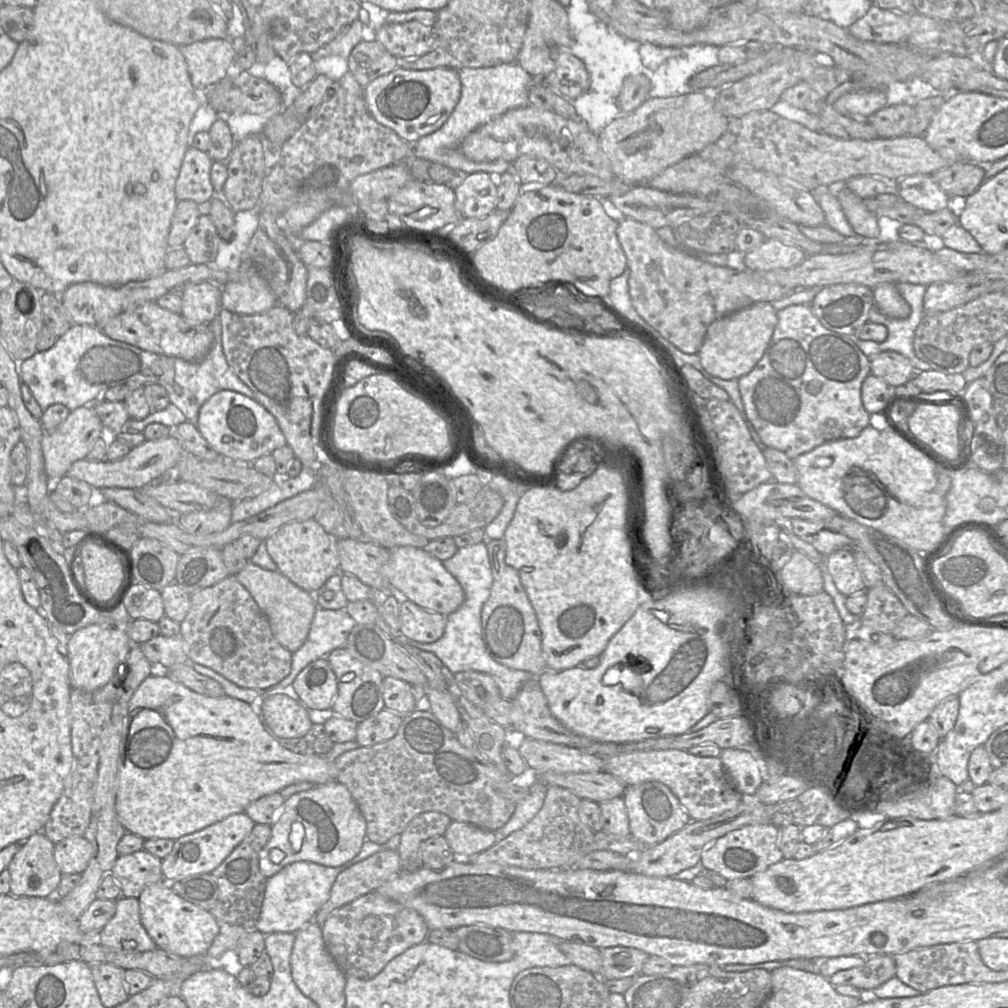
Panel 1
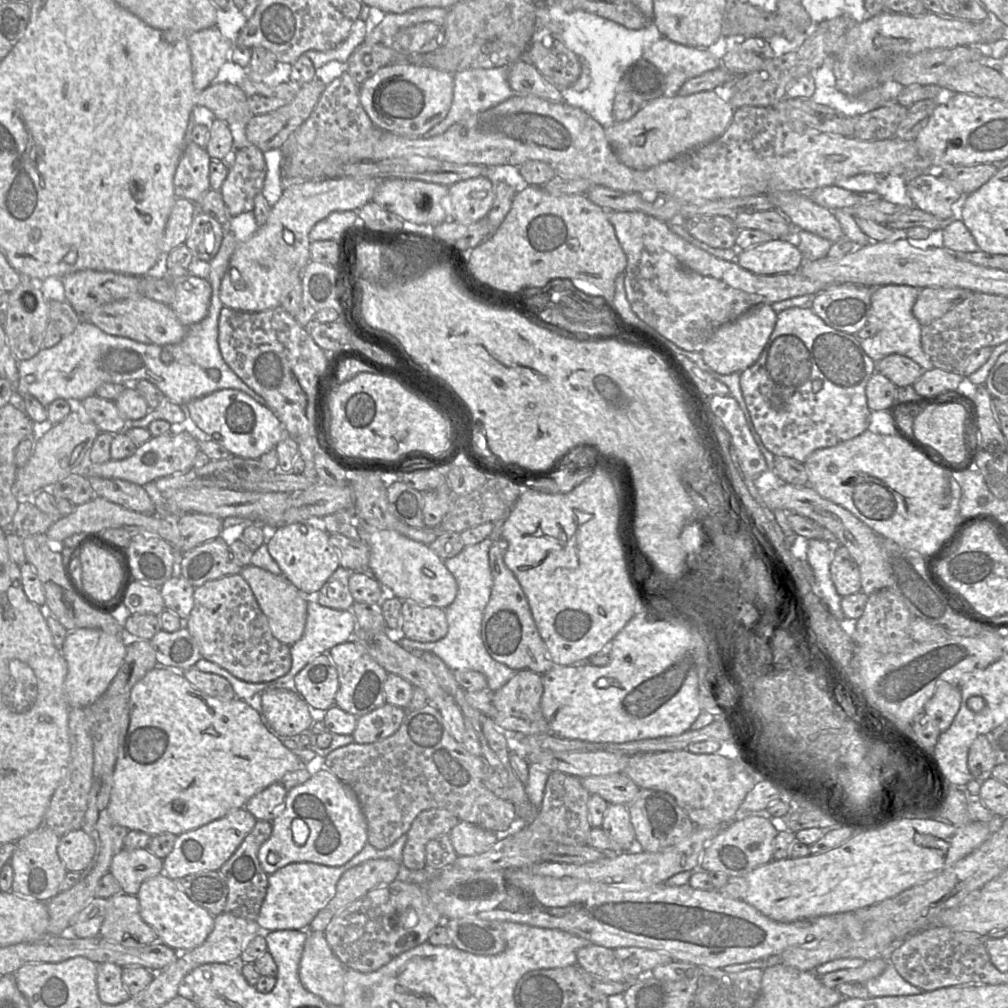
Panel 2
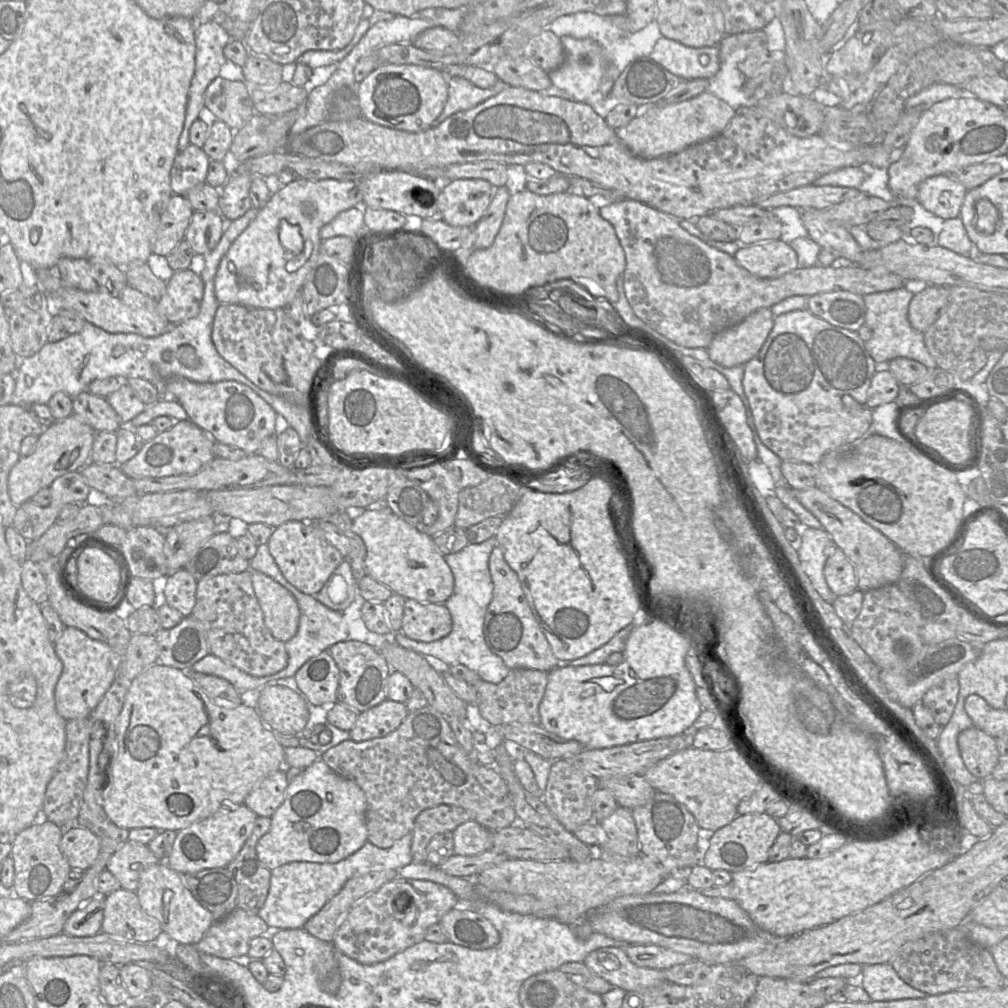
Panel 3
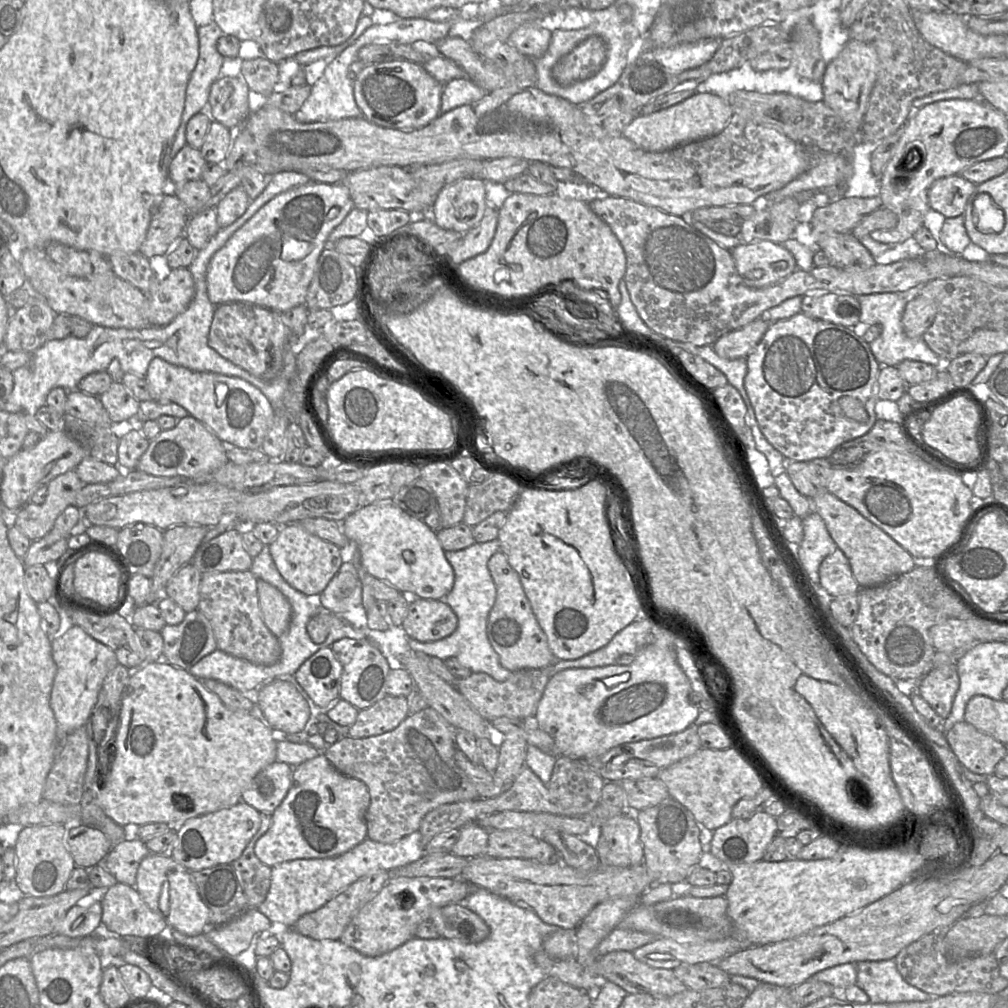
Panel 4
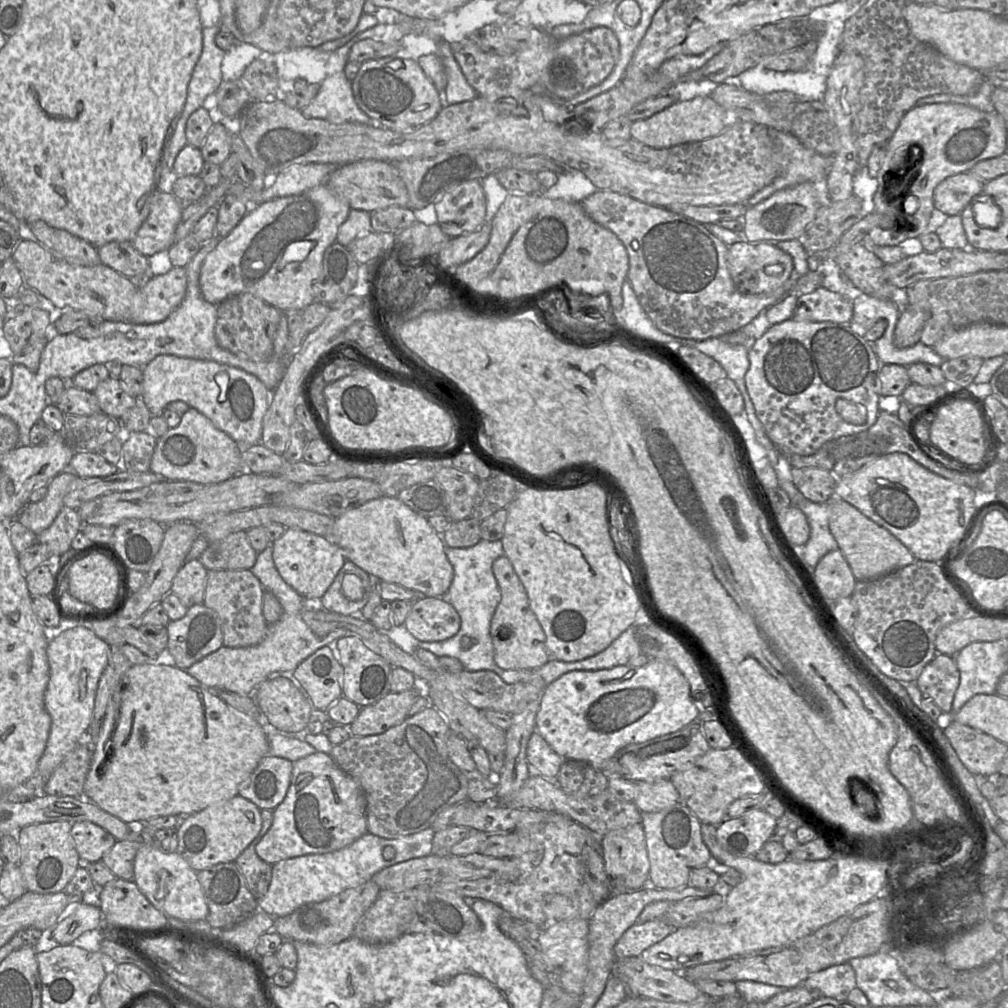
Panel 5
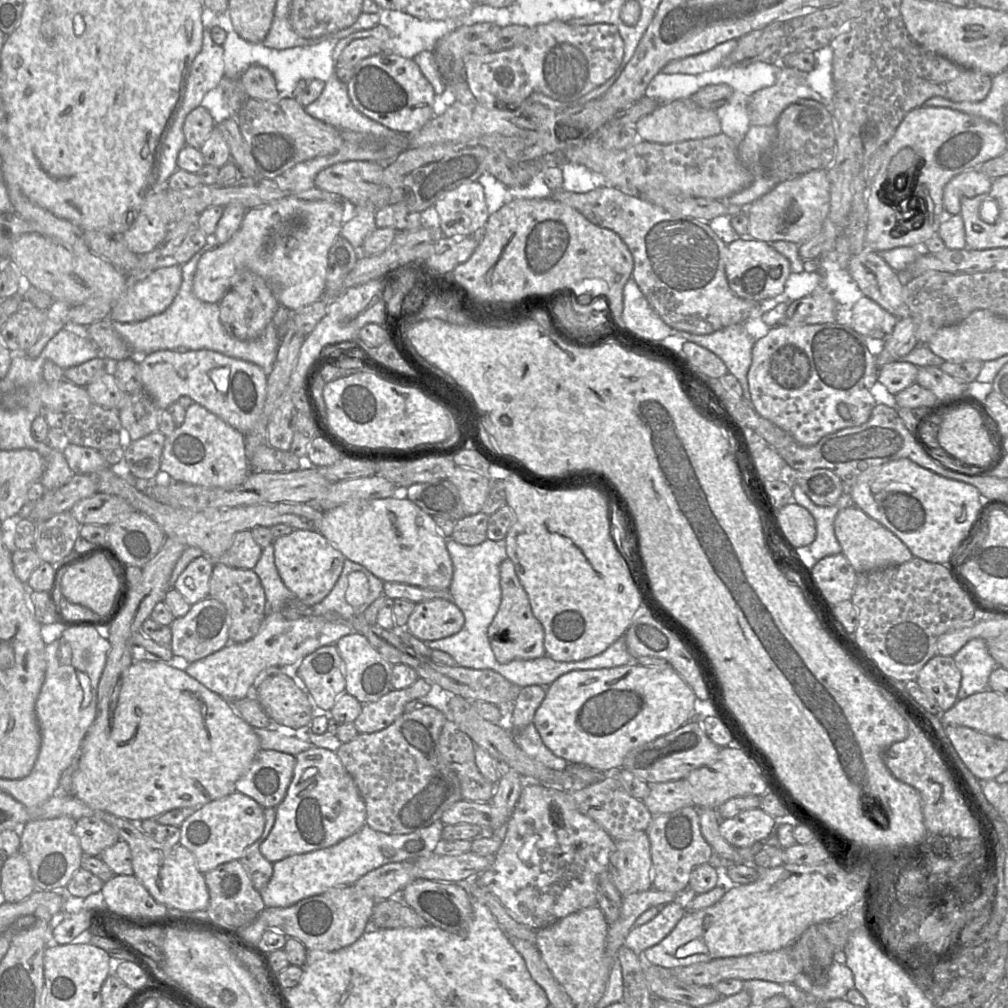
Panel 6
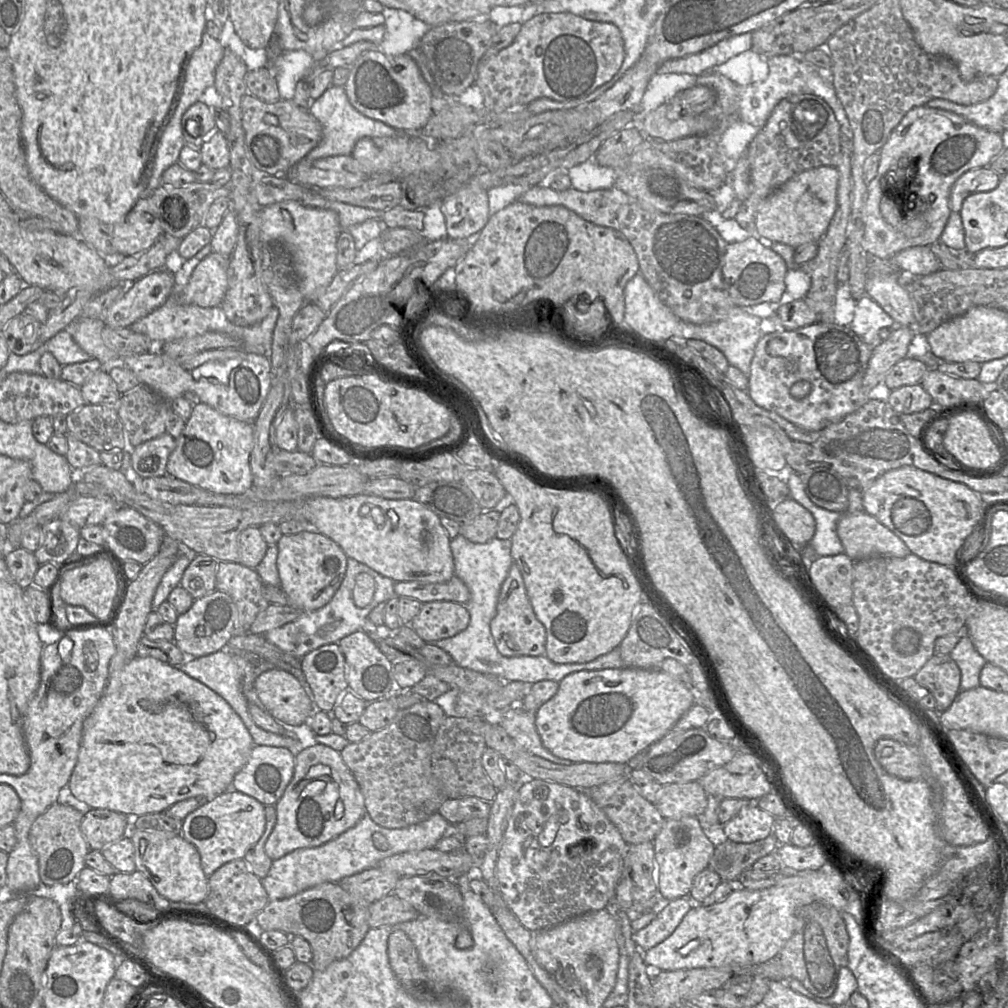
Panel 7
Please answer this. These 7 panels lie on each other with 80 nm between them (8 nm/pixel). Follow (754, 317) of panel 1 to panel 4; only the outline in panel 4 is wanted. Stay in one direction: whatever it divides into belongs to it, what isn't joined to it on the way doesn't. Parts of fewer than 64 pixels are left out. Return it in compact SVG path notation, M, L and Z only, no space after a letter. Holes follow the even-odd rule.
M765 314L741 328L724 334L712 344L712 348L724 359L746 358L760 342L769 324Z

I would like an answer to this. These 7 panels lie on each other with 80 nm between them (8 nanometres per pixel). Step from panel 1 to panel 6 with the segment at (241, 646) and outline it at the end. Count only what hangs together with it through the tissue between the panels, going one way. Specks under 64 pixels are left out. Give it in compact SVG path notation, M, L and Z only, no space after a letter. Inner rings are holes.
M215 563L209 581L209 597L220 601L226 607L231 643L245 642L258 633L266 616L266 597L260 579L253 569Z

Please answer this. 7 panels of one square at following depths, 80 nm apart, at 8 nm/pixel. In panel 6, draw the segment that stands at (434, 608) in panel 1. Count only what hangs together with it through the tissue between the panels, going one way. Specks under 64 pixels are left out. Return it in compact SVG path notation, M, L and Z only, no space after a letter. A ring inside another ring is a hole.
M396 495L385 499L367 499L354 500L342 505L339 505L331 510L323 512L322 522L319 531L337 550L339 550L346 559L351 560L357 564L362 565L373 575L383 582L394 582L401 584L413 585L421 588L428 588L434 590L447 590L450 586L453 575L453 563L450 555L446 549L446 538L438 530L434 519L421 510L412 501L403 495Z

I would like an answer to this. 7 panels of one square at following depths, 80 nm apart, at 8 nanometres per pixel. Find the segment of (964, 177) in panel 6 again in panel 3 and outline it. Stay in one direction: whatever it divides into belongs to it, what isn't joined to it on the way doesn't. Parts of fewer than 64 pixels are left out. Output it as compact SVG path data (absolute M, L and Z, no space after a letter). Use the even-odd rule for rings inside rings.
M940 174L919 184L916 199L926 210L946 220L959 217L967 191L953 175Z

